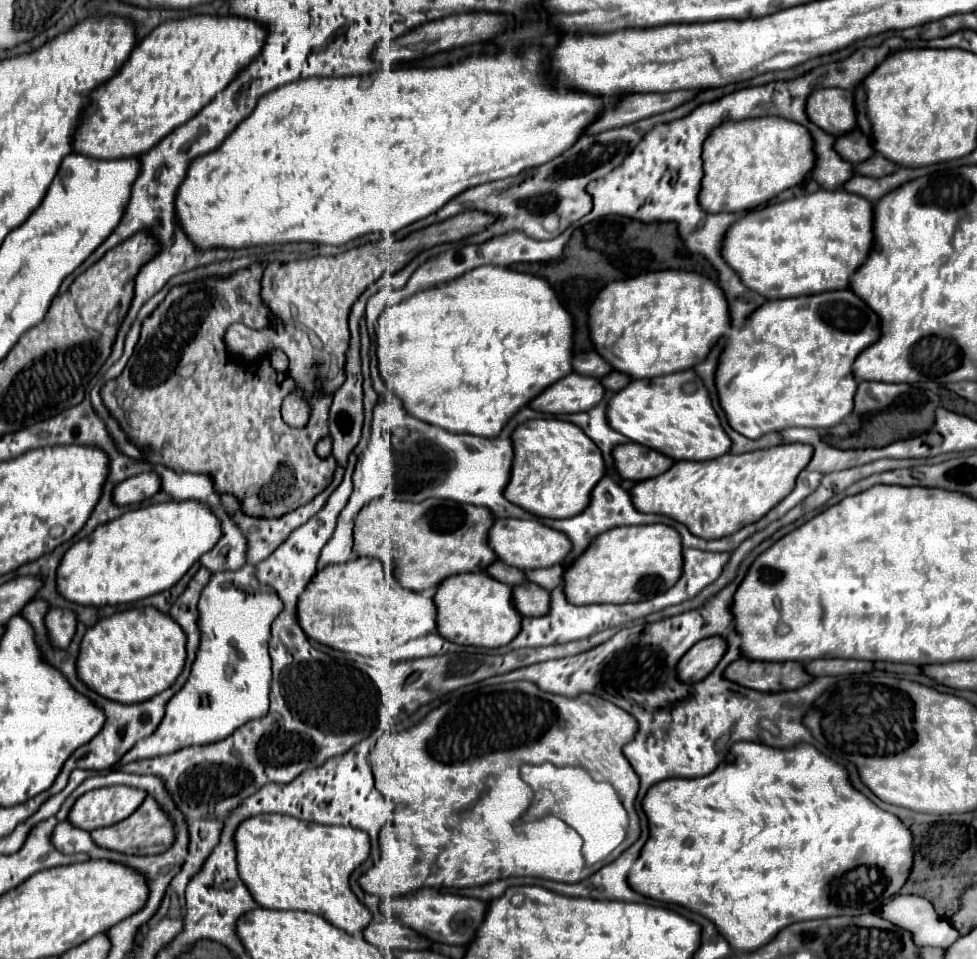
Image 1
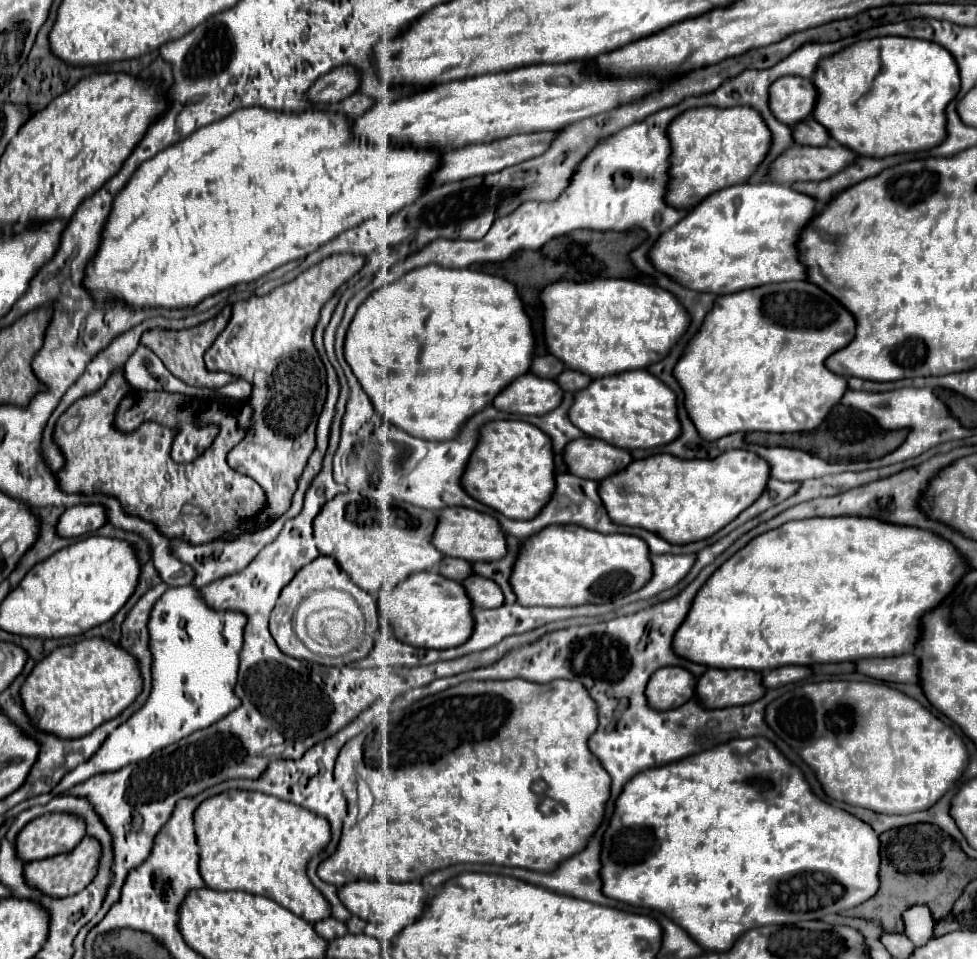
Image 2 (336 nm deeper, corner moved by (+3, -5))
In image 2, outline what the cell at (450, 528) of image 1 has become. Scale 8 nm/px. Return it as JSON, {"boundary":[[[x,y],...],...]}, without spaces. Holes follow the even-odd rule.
{"boundary":[[[346,491],[324,503],[312,527],[320,555],[334,557],[348,573],[350,581],[370,595],[376,595],[384,585],[398,585],[400,579],[406,579],[412,573],[434,571],[442,557],[430,543],[430,535],[436,527],[436,513],[404,501],[392,509],[378,505],[360,493]]]}

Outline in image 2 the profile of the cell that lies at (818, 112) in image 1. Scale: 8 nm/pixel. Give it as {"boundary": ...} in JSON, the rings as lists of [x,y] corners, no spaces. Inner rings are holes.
{"boundary":[[[780,77],[770,85],[770,111],[786,125],[794,125],[812,113],[816,105],[816,87],[804,77]]]}

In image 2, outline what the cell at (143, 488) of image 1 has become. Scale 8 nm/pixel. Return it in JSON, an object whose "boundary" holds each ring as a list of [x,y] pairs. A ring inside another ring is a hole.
{"boundary":[[[78,505],[66,509],[58,523],[56,523],[56,535],[58,537],[80,537],[84,533],[96,531],[106,523],[106,515],[102,515],[102,509],[98,505]]]}

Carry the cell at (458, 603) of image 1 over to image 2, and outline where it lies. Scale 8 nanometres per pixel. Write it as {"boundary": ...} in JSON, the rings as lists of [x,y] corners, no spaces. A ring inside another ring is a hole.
{"boundary":[[[420,571],[408,575],[392,589],[378,593],[380,615],[386,611],[398,641],[424,649],[458,647],[472,635],[470,599],[460,583],[454,583],[436,571]]]}

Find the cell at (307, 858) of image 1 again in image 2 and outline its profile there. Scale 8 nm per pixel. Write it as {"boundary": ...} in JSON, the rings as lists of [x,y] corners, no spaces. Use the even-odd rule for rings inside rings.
{"boundary":[[[228,789],[214,797],[204,799],[194,811],[194,829],[200,849],[200,875],[202,881],[210,889],[218,891],[246,891],[254,895],[268,897],[278,905],[286,907],[294,915],[306,919],[308,923],[322,921],[330,917],[328,901],[322,897],[320,891],[314,889],[306,875],[306,863],[322,851],[330,841],[330,825],[326,819],[314,815],[312,811],[292,805],[288,801],[280,801],[278,797],[270,797],[266,793],[244,791],[244,789]]]}

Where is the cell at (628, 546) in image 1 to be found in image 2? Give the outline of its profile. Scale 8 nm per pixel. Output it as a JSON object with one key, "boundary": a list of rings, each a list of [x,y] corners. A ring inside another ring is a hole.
{"boundary":[[[550,525],[524,541],[518,559],[512,567],[510,587],[516,601],[522,605],[544,605],[544,607],[574,607],[584,603],[606,603],[616,597],[624,597],[642,589],[652,577],[652,563],[648,545],[629,534],[602,534],[578,525]]]}

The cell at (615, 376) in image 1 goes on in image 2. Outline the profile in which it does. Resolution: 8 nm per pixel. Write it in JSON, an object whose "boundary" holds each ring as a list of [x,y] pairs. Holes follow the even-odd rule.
{"boundary":[[[564,369],[554,381],[562,387],[562,391],[570,391],[570,393],[580,391],[582,387],[586,387],[586,383],[590,383],[590,379],[586,375],[578,373],[578,371],[570,371],[570,369]]]}

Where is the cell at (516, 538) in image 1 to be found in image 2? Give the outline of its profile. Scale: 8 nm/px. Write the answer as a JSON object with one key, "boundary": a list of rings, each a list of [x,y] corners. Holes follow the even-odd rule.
{"boundary":[[[444,507],[438,513],[438,525],[432,535],[432,545],[448,557],[460,557],[470,563],[474,561],[498,561],[506,555],[506,539],[498,521],[492,515],[466,509],[466,507]]]}

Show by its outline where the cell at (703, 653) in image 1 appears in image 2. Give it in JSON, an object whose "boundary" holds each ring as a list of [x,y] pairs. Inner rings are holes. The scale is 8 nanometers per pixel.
{"boundary":[[[682,667],[658,669],[644,691],[652,709],[676,709],[694,697],[696,677]]]}

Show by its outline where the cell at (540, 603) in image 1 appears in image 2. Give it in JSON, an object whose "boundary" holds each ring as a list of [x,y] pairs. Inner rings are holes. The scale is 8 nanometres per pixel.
{"boundary":[[[470,575],[470,577],[466,577],[466,581],[462,581],[462,585],[464,585],[466,595],[474,607],[492,609],[492,607],[500,607],[504,603],[500,587],[486,577]]]}

